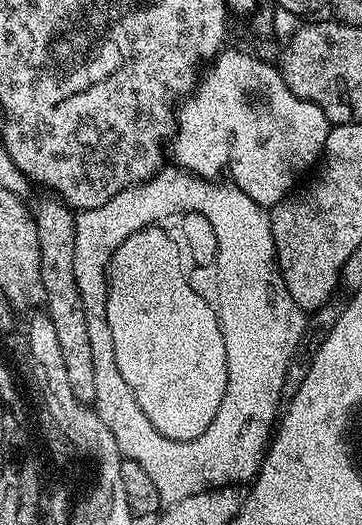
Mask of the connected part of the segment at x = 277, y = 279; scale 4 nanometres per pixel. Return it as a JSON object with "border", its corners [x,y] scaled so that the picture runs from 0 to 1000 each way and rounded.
{"border":[[[533,330],[533,352],[544,356],[583,356],[583,364],[594,368],[588,375],[577,375],[577,406],[580,402],[599,402],[610,410],[610,432],[627,448],[627,463],[638,463],[633,455],[644,455],[644,490],[633,482],[616,486],[616,524],[605,528],[610,535],[610,552],[622,570],[616,570],[613,594],[616,610],[605,613],[605,623],[613,630],[627,634],[627,653],[633,653],[633,676],[622,676],[622,695],[627,697],[627,724],[622,726],[622,749],[610,756],[610,771],[599,771],[599,787],[588,794],[588,802],[577,802],[577,817],[566,817],[566,825],[555,825],[555,832],[525,836],[522,840],[489,840],[456,832],[445,825],[434,825],[434,817],[423,817],[423,810],[412,802],[412,794],[401,794],[390,771],[378,771],[378,756],[367,756],[367,741],[356,741],[356,733],[345,733],[345,718],[334,718],[334,703],[323,703],[323,672],[312,672],[312,627],[301,627],[301,604],[296,602],[296,543],[301,537],[301,510],[307,507],[307,493],[318,488],[318,478],[343,463],[356,451],[367,451],[367,444],[378,444],[378,429],[367,429],[367,356],[348,356],[334,368],[323,368],[301,383],[290,383],[290,390],[260,394],[243,402],[221,402],[202,417],[202,446],[207,450],[207,465],[202,467],[202,520],[213,528],[213,550],[224,550],[224,573],[235,581],[235,604],[246,611],[246,653],[257,657],[257,707],[268,710],[268,749],[262,750],[262,768],[268,770],[268,789],[282,798],[285,808],[307,819],[318,834],[320,848],[329,855],[329,865],[340,874],[365,874],[378,878],[378,886],[390,886],[390,893],[401,893],[401,901],[412,901],[412,909],[423,916],[423,926],[434,930],[434,947],[442,960],[470,962],[489,954],[511,954],[511,947],[533,947],[558,935],[591,935],[608,928],[635,928],[641,924],[680,922],[685,916],[702,914],[704,907],[715,903],[715,886],[724,880],[732,865],[732,850],[740,846],[743,834],[751,830],[754,815],[765,806],[765,785],[776,775],[776,754],[782,750],[782,728],[787,726],[787,703],[804,693],[809,672],[820,665],[820,657],[843,644],[843,629],[837,630],[837,608],[843,608],[843,594],[815,579],[809,566],[798,558],[798,550],[782,533],[782,518],[771,514],[771,497],[760,490],[760,461],[754,459],[754,444],[749,442],[749,411],[740,396],[724,392],[688,375],[688,368],[677,368],[646,345],[624,345],[610,349],[583,337],[564,337]]]}

